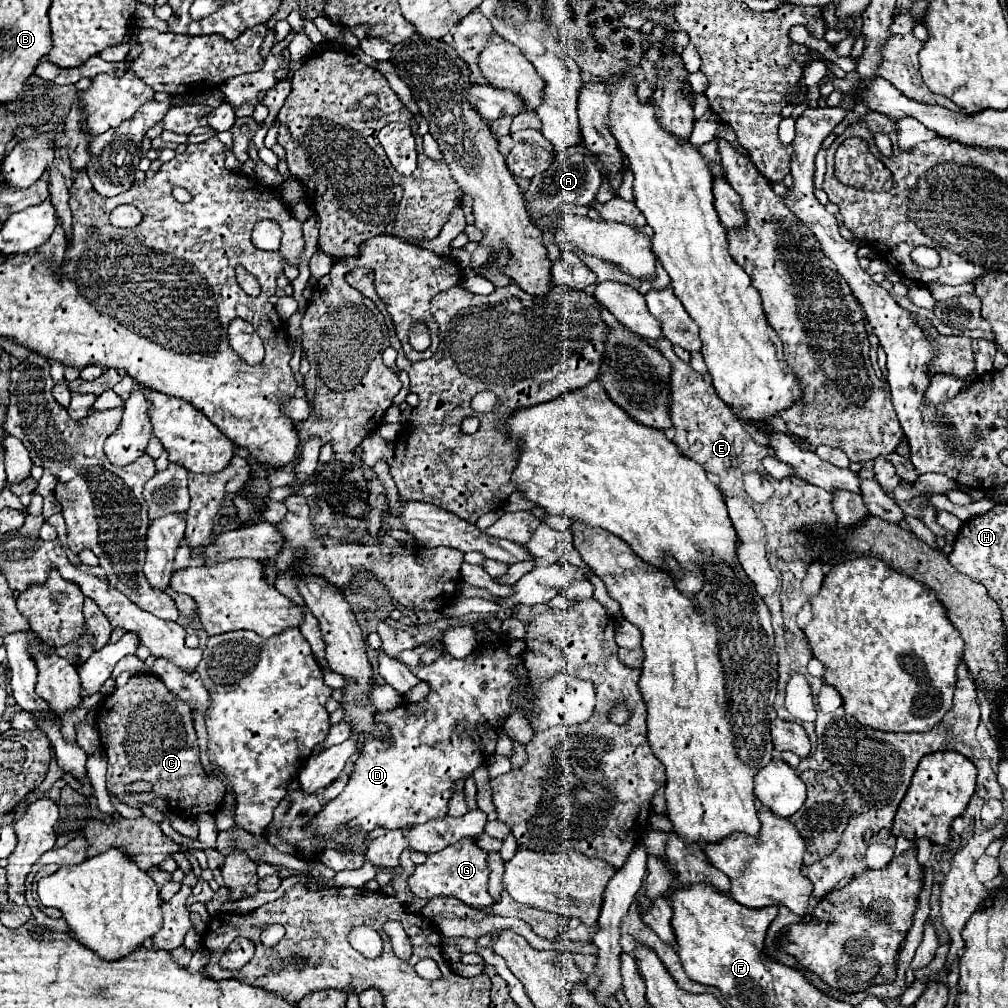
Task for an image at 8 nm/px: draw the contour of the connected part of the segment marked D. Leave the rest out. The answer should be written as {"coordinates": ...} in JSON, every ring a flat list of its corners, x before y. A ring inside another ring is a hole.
{"coordinates":[[512,640,498,642,498,644,478,644,472,654,468,654,462,660,456,660,446,652,446,656,438,656,434,664,426,666,422,664,422,652,426,652,426,644,420,644,412,650,406,650,398,656,412,674,416,674,422,682,430,684,430,694,424,698,424,702,416,704,404,704,386,712,378,712,376,720,384,722,392,730,390,742,380,742,368,738,360,750,358,760,354,762,354,772,342,790,342,794,322,806,322,810,314,816,312,824,306,824,306,830,312,836,330,838,334,830,342,828,358,828,362,832,372,832,374,828,408,828,414,824,422,824,432,818,442,818,448,812,448,800,454,794,454,784,458,780,466,780,472,776,472,772,488,762,488,758,496,750,498,730,502,728,504,720,518,710,524,712,524,718,532,724,536,732,544,732,558,724,580,724,586,722,594,710,594,684,590,680,578,680,570,674,558,674,546,682,542,682,540,690,532,698,532,678,530,672,526,672,526,666,522,664,522,656,510,656,508,646],[524,686,524,694,516,694],[530,704,538,708,536,714,530,714]]}

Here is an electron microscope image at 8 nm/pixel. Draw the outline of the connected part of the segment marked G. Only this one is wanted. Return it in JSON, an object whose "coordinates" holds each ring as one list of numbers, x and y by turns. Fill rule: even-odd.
{"coordinates":[[466,838,436,854,430,854,424,864,416,866,414,874,408,880,408,886,418,898,450,896,472,908,486,908,494,904,492,896,488,894,488,874,488,852,478,848,478,844,472,838]]}

